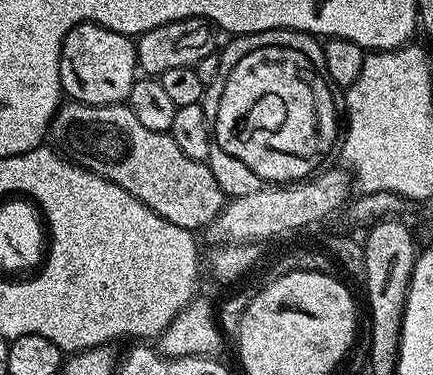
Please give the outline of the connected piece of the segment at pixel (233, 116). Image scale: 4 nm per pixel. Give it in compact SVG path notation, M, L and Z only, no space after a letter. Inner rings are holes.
M294 29L243 33L230 41L233 42L226 49L220 50L219 71L203 98L209 132L213 134L207 162L209 170L230 198L251 195L251 191L259 188L259 183L288 185L314 176L332 153L334 156L343 133L339 89L328 74L322 42L311 33Z

